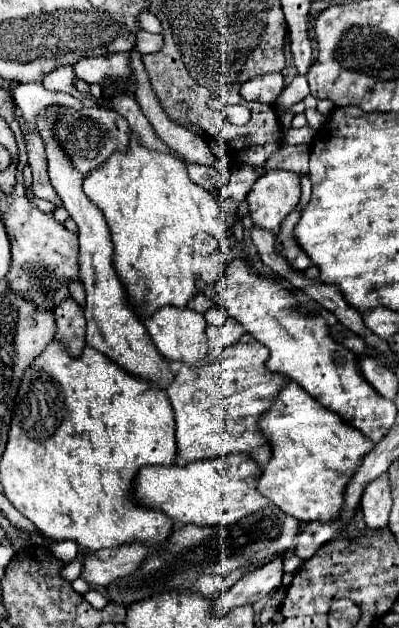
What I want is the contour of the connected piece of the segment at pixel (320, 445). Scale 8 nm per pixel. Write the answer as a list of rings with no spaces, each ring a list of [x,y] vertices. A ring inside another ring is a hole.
[[[287,379],[277,399],[273,399],[271,409],[261,415],[257,425],[259,425],[259,433],[271,445],[271,461],[267,463],[267,467],[257,479],[257,491],[265,495],[271,503],[275,503],[283,513],[299,521],[335,519],[343,507],[345,485],[349,477],[355,473],[355,469],[359,467],[359,461],[363,459],[363,455],[371,451],[373,443],[369,443],[369,439],[361,431],[349,427],[349,423],[345,423],[345,419],[341,419],[337,413],[325,409],[293,379]]]

